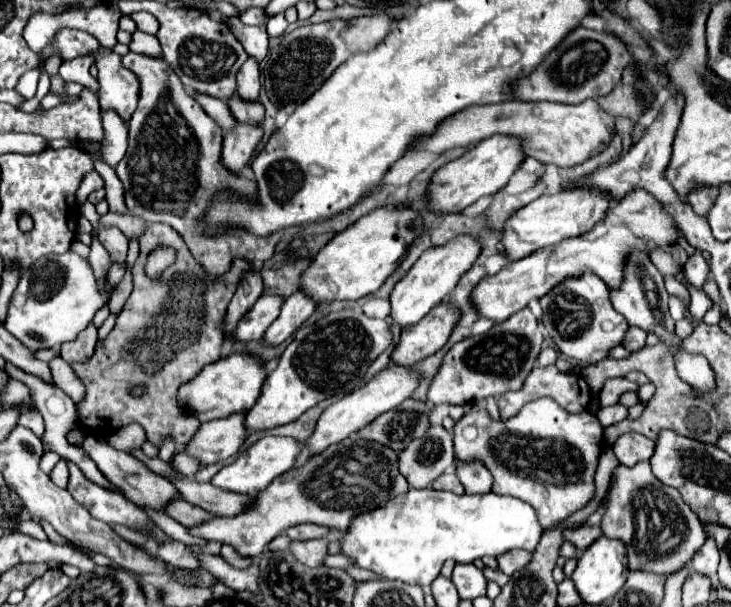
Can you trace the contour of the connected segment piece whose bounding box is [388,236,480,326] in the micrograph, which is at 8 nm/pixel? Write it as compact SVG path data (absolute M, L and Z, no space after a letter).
M456 236L444 246L426 250L416 260L416 264L406 272L406 276L394 286L390 294L390 304L392 304L392 310L388 316L390 322L396 326L410 326L422 320L436 304L440 304L454 290L460 276L474 264L478 254L480 254L480 244L470 236Z

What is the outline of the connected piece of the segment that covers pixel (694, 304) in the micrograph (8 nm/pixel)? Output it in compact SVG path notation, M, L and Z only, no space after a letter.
M680 266L680 270L678 270L678 274L676 274L676 280L682 282L682 284L688 288L688 292L690 292L690 316L692 316L692 320L694 320L696 324L702 322L704 312L710 308L710 298L706 296L706 292L704 292L702 288L694 288L694 286L686 280L682 266Z

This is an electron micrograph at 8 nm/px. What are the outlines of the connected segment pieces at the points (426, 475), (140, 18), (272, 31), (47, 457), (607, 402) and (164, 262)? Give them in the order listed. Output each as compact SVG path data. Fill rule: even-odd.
M432 424L424 436L412 440L408 448L400 452L400 472L412 488L430 486L452 462L452 434L440 424Z
M134 12L132 14L136 26L148 34L156 34L158 32L158 20L150 14L150 12Z
M276 14L270 18L270 24L268 24L268 36L276 38L276 36L282 36L288 28L288 22L284 20L284 14Z
M49 451L44 453L41 457L39 467L43 472L47 475L50 474L52 468L56 465L56 463L61 459L61 457L55 452Z
M624 376L606 380L602 390L600 390L600 404L602 404L602 406L612 406L612 404L616 404L616 402L618 402L618 396L620 396L622 392L626 392L626 390L636 392L636 390L638 390L638 384L630 382L630 380L624 378Z
M156 248L150 258L148 258L148 264L146 264L146 274L150 278L158 278L158 274L174 262L174 250L172 248Z

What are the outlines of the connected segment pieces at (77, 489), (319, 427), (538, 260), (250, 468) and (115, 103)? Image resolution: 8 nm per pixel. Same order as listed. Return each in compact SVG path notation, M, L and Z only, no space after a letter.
M70 461L66 462L70 474L68 492L74 496L74 500L76 500L80 506L84 506L84 508L92 514L92 518L102 520L102 522L106 522L106 524L124 524L124 526L128 526L128 528L132 528L132 530L142 532L144 536L148 536L148 538L154 540L154 542L172 542L172 538L166 536L166 534L154 524L154 520L148 518L146 512L142 512L142 508L138 508L136 504L130 504L130 500L126 500L120 492L108 492L108 490L100 488L98 484L90 482L88 478L84 478L84 474L80 472L80 468L78 468L76 464Z
M384 368L378 376L374 376L366 386L350 392L348 396L340 398L338 402L330 404L318 418L316 428L312 432L312 436L304 442L304 446L308 450L312 450L314 454L326 450L330 444L338 444L344 438L348 438L352 432L358 432L360 428L364 428L366 424L370 424L374 418L378 418L380 414L396 408L400 402L404 402L406 398L410 398L410 394L414 392L414 388L418 386L418 374L414 374L410 368Z
M634 190L632 194L624 196L604 220L600 220L590 232L566 240L562 244L546 246L530 256L512 262L510 266L502 268L494 276L486 276L472 292L470 300L474 310L482 318L490 318L494 322L504 322L520 308L528 306L530 300L542 298L548 290L560 284L564 278L578 276L586 268L598 274L610 288L616 288L622 282L622 266L624 258L632 248L648 250L652 246L668 246L678 240L676 222L670 214L664 212L662 204L646 190Z
M264 436L254 442L248 450L240 452L232 464L223 467L211 480L211 484L238 494L258 494L262 492L274 478L282 476L286 470L294 466L294 458L298 452L298 442L292 438L280 436Z
M114 52L98 56L96 66L98 66L98 84L100 84L98 96L102 112L114 110L124 120L124 124L128 124L138 104L138 92L140 92L138 76L128 68L124 68L120 56Z

